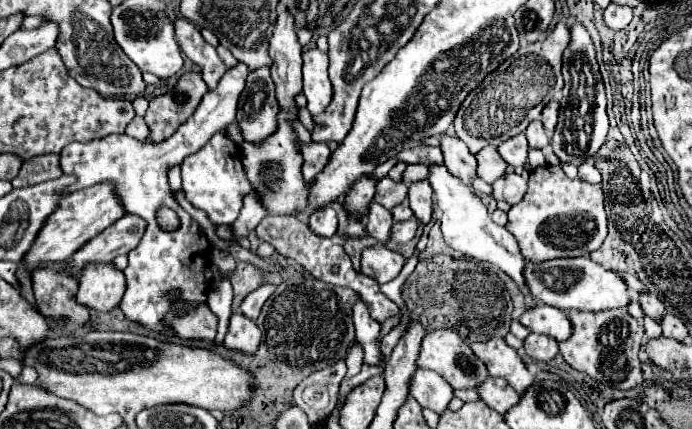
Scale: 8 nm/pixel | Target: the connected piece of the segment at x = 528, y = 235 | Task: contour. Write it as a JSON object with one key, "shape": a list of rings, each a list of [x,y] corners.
{"shape":[[[560,164],[536,168],[530,172],[530,178],[529,171],[524,170],[521,176],[528,179],[528,192],[508,210],[506,228],[514,234],[526,260],[544,262],[554,258],[588,256],[604,242],[608,234],[608,218],[600,184],[588,184],[580,178],[570,180]]]}

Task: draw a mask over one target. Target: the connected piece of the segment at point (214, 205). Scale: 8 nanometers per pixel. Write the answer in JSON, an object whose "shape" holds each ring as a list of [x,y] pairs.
{"shape":[[[216,132],[204,148],[184,158],[182,190],[188,202],[196,208],[206,210],[214,224],[232,224],[238,218],[238,212],[242,208],[242,198],[252,190],[252,186],[248,184],[236,144],[224,132]]]}

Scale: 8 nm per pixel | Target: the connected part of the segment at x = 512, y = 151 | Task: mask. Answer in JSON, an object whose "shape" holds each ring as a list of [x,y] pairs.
{"shape":[[[518,134],[514,138],[510,138],[508,142],[498,146],[500,156],[514,168],[522,168],[526,164],[526,156],[528,156],[528,144],[526,144],[526,136]]]}

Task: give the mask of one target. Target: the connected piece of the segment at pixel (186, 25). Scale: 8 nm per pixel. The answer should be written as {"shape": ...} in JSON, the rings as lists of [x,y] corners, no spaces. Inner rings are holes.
{"shape":[[[178,18],[174,22],[176,28],[176,38],[180,42],[182,52],[200,66],[200,72],[204,76],[206,86],[216,86],[216,82],[222,78],[222,74],[226,72],[224,62],[220,60],[220,56],[216,54],[216,48],[210,46],[202,36],[200,30],[186,18]]]}

